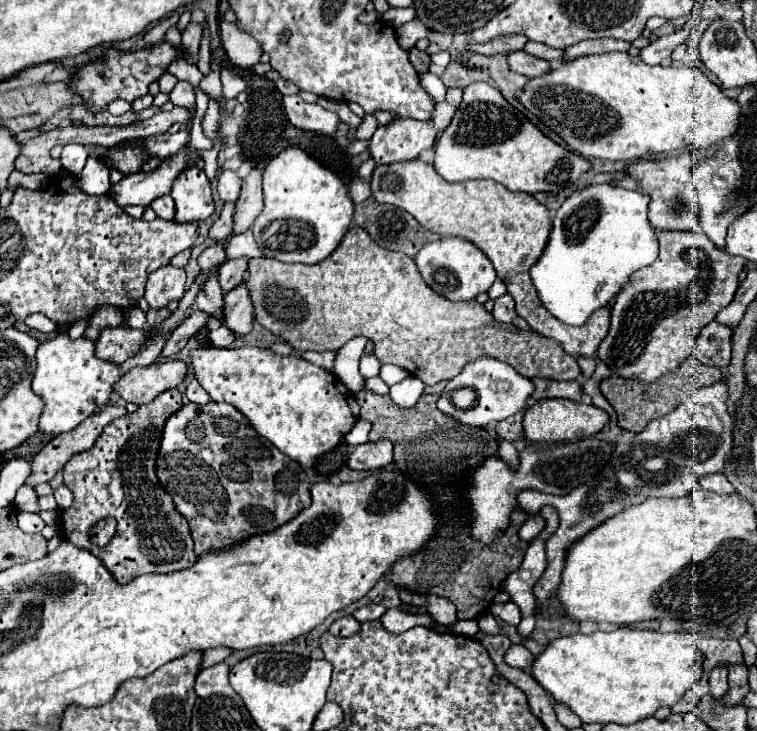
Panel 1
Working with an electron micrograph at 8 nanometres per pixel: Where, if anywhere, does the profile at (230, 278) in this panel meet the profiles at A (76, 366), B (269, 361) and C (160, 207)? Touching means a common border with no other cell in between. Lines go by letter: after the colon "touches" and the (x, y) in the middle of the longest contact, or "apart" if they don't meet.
A: apart
B: apart
C: apart

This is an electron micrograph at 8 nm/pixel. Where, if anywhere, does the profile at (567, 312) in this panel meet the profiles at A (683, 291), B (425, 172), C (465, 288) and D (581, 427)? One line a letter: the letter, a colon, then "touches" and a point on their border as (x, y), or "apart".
A: touches (639, 268)
B: touches (539, 295)
C: apart
D: apart

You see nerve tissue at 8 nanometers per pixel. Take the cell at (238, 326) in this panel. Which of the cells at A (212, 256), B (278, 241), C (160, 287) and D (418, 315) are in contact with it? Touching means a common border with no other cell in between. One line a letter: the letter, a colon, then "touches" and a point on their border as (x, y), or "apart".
A: apart
B: apart
C: apart
D: touches (251, 299)

